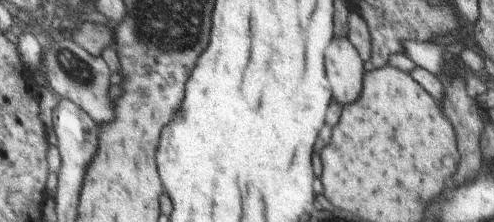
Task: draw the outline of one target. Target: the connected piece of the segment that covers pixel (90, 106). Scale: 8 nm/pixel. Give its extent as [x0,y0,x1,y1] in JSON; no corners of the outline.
[44,40,113,125]

